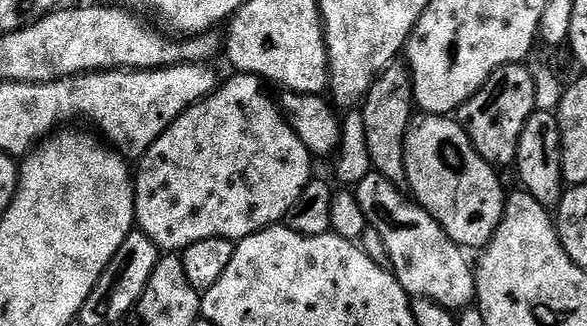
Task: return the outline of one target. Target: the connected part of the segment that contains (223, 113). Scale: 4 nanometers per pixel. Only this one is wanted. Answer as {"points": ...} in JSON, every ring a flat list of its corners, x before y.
{"points":[[237,73,220,84,213,94,207,96,206,99,189,107,186,111,174,121,157,138,154,143,149,146,149,150,140,156,139,163,141,168,135,171,135,223,136,226,147,237,151,237,153,244,165,253,180,253,185,248,195,245,195,241,203,241,204,239,231,239,240,241,246,239,249,235,254,235,257,231,264,231,267,227,280,224,284,220,285,215,291,209,291,205,295,205,295,200,299,197,299,193,303,193,303,189,309,184,311,172,309,172,309,159,311,160,311,152,303,145,303,141,299,141,299,137,291,129,291,125,282,115,280,106,265,92,266,84,262,82,256,75,246,75]]}

